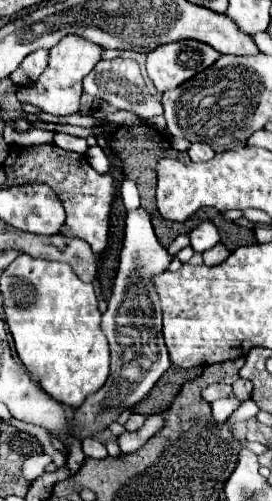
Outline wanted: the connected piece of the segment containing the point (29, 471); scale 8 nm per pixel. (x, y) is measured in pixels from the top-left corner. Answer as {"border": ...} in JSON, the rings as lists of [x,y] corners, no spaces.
{"border":[[[46,453],[28,457],[28,459],[24,461],[24,469],[22,469],[22,471],[24,471],[24,477],[30,479],[30,481],[34,481],[38,475],[44,473],[44,467],[46,467],[48,463],[52,463],[52,457],[46,455]]]}

